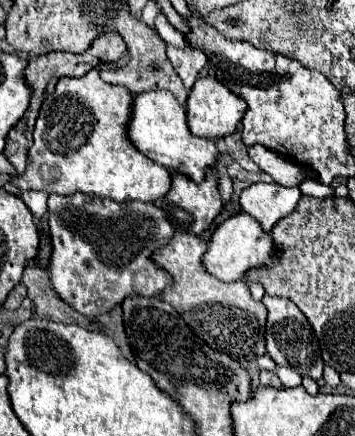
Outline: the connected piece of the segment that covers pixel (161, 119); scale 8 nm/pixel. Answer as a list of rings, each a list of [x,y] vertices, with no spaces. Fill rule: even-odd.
[[[146,92],[134,98],[132,120],[128,126],[132,144],[150,160],[166,166],[172,172],[180,172],[200,184],[206,178],[208,168],[216,168],[220,162],[220,148],[214,140],[196,138],[186,124],[186,110],[170,92]]]

